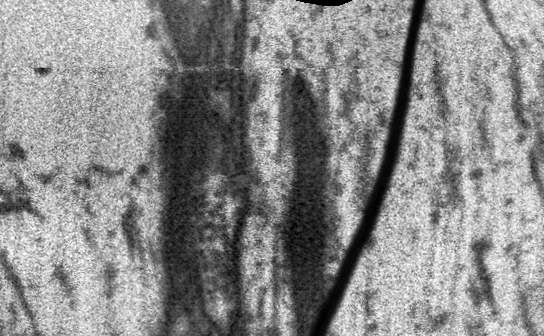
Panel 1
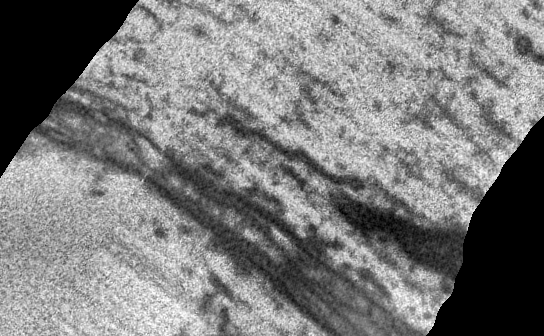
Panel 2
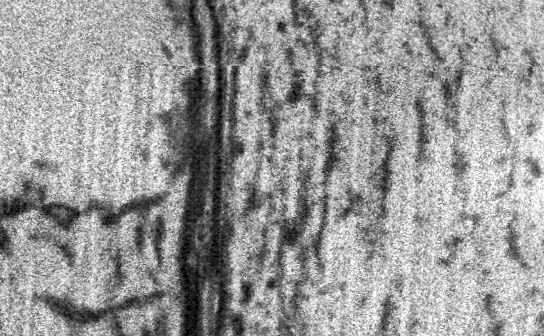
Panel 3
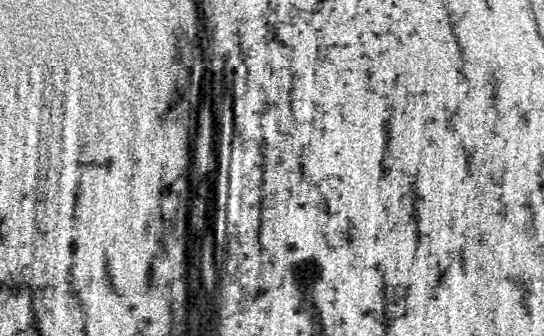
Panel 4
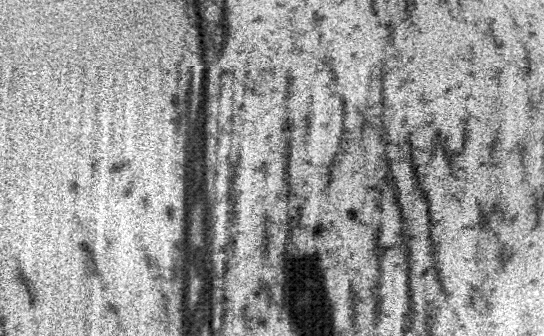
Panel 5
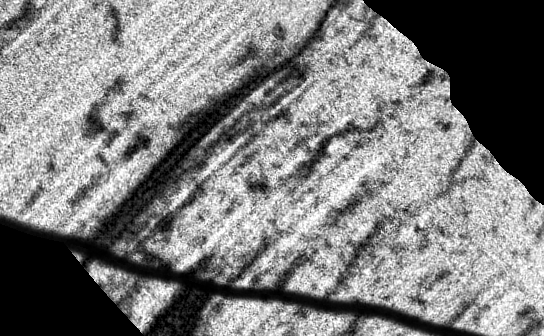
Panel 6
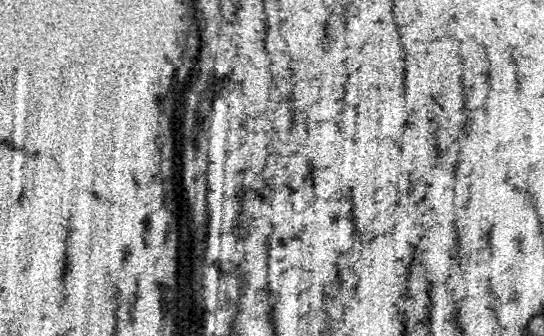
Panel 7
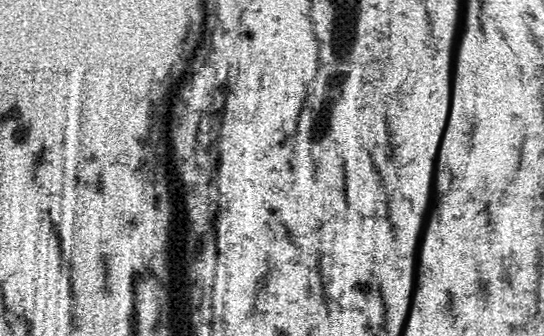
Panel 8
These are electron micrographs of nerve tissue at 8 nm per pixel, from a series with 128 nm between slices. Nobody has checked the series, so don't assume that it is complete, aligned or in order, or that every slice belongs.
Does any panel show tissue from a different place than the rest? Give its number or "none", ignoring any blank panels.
none

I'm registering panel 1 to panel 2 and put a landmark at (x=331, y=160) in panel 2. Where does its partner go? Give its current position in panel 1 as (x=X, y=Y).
(x=329, y=219)

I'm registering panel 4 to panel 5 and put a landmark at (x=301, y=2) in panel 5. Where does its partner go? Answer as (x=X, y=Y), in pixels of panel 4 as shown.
(x=301, y=2)

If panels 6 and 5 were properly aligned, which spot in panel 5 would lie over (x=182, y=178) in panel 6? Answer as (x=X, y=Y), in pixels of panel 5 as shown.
(x=209, y=227)

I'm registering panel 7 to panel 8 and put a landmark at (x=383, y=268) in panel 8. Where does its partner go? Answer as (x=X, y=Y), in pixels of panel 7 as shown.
(x=369, y=265)

